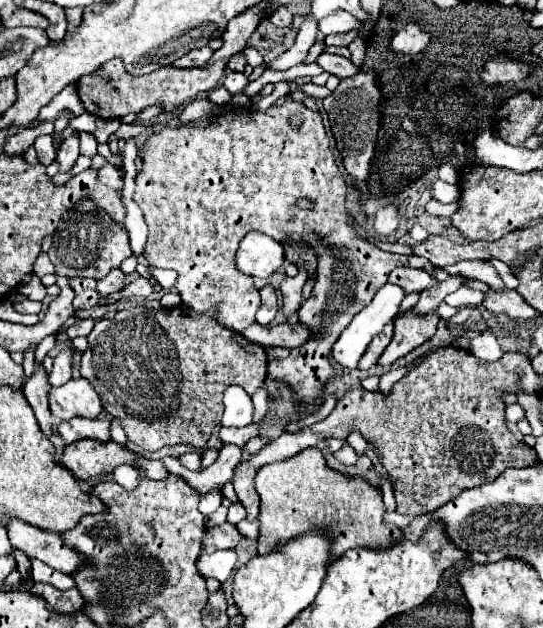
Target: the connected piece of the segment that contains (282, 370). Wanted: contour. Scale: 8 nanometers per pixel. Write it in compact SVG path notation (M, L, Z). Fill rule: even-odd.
M289 101L283 107L269 107L263 113L251 109L233 109L219 115L217 123L211 127L163 127L147 139L143 169L135 177L133 201L143 211L145 223L149 227L143 257L151 265L175 269L179 275L175 289L181 295L183 305L195 309L197 313L205 313L213 305L217 305L219 323L231 331L241 333L245 327L255 323L255 313L261 305L261 297L257 293L257 287L253 285L253 277L243 275L235 267L239 241L249 231L261 229L263 233L273 235L273 239L277 241L283 241L287 235L291 235L295 241L311 243L317 249L319 277L311 291L311 297L299 309L299 323L303 323L311 331L311 339L291 349L289 357L269 361L267 367L267 377L281 379L297 397L297 411L287 423L297 423L309 415L319 413L323 403L323 389L335 375L335 369L329 361L331 347L339 339L341 331L351 323L353 315L359 313L387 283L387 275L399 265L415 269L423 269L427 265L425 257L395 255L381 251L367 241L361 241L347 219L345 189L347 185L337 169L321 115L297 101ZM291 115L303 117L299 127L293 127L289 123ZM299 197L309 197L311 201L315 201L313 215L295 207L295 201Z

